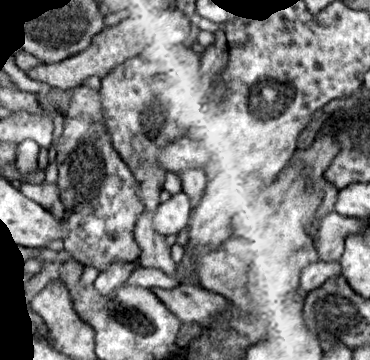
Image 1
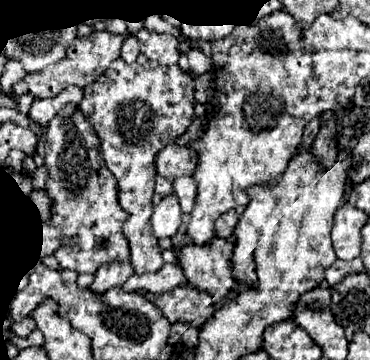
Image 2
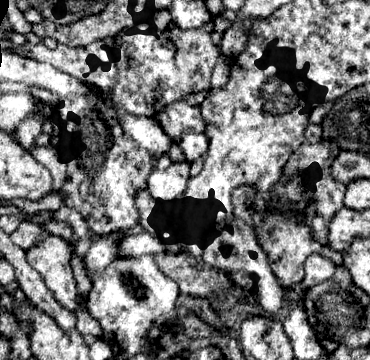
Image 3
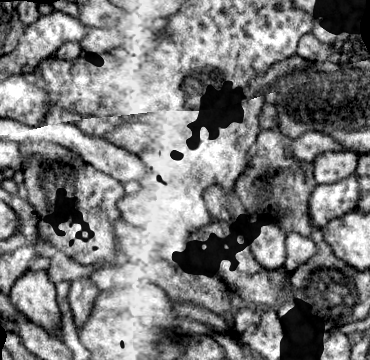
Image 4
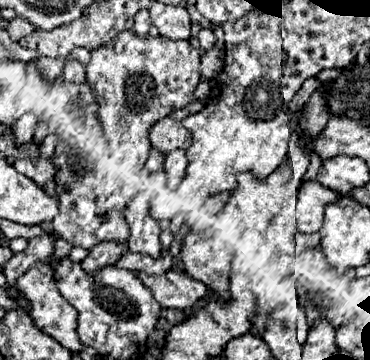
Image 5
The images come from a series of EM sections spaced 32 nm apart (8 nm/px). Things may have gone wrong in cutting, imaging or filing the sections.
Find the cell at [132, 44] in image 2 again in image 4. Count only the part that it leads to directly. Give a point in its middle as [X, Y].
[69, 52]

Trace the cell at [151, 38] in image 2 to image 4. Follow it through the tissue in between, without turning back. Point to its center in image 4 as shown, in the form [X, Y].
[100, 40]

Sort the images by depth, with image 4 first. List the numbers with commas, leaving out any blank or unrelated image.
4, 3, 1, 5, 2

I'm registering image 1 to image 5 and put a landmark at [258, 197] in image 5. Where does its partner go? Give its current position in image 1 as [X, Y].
[269, 194]

